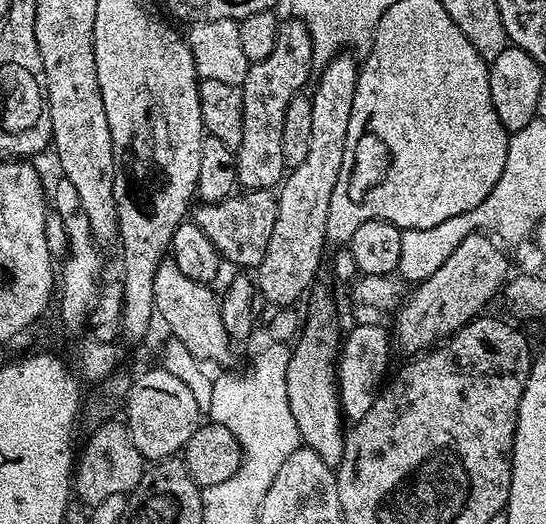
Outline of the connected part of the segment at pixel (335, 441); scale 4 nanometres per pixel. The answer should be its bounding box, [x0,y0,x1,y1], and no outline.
[285,287,345,469]

